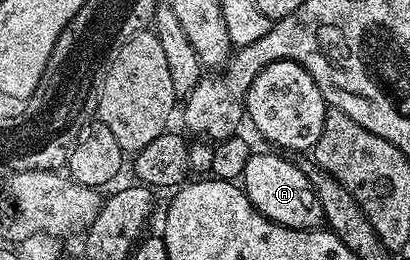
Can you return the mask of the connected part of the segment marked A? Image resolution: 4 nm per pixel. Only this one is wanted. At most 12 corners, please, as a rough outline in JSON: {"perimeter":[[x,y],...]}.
{"perimeter":[[253,152],[244,195],[262,216],[317,229],[324,213],[291,157]]}

